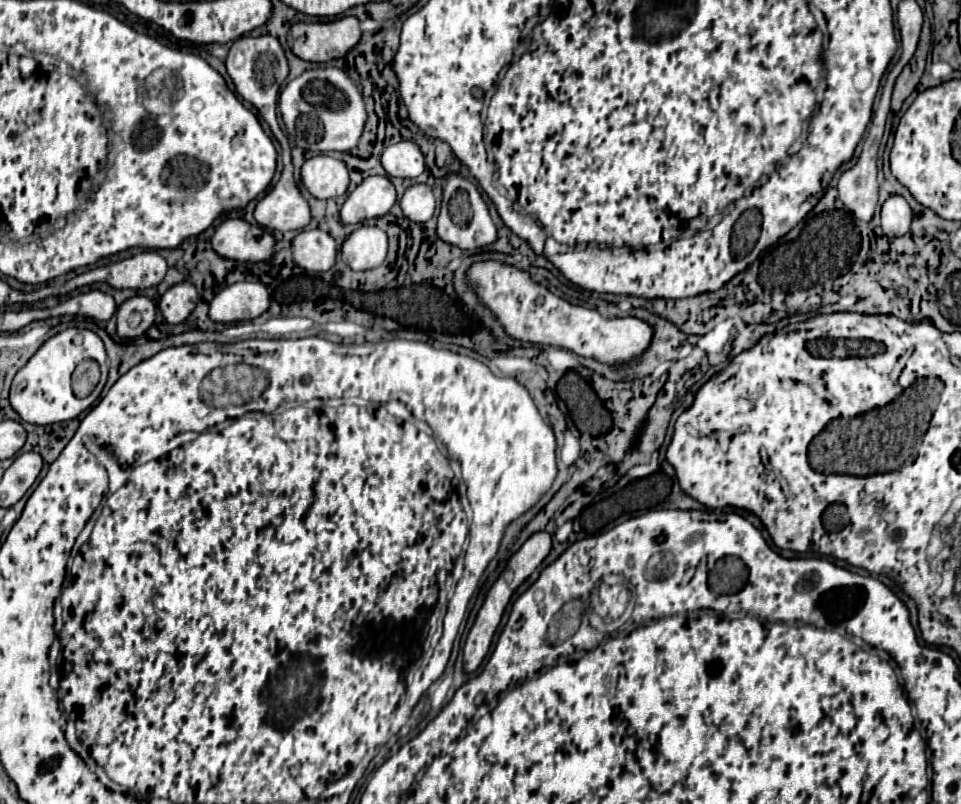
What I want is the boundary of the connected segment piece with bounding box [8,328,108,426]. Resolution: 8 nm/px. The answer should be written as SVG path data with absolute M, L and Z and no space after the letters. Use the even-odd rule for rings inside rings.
M70 328L64 330L60 334L56 334L54 338L50 338L48 342L44 342L44 346L28 360L28 364L14 376L12 388L10 388L10 406L20 414L20 418L24 422L30 424L38 424L38 426L48 426L48 424L56 424L56 422L64 422L70 418L76 418L78 414L82 414L86 408L90 408L94 404L94 400L100 396L104 382L108 376L108 366L106 366L106 350L102 340L98 338L98 334L94 334L92 330L80 330L80 328ZM82 360L96 360L102 366L102 380L96 386L96 390L90 394L90 398L76 398L72 394L70 388L70 376L74 372L74 368L82 362Z

